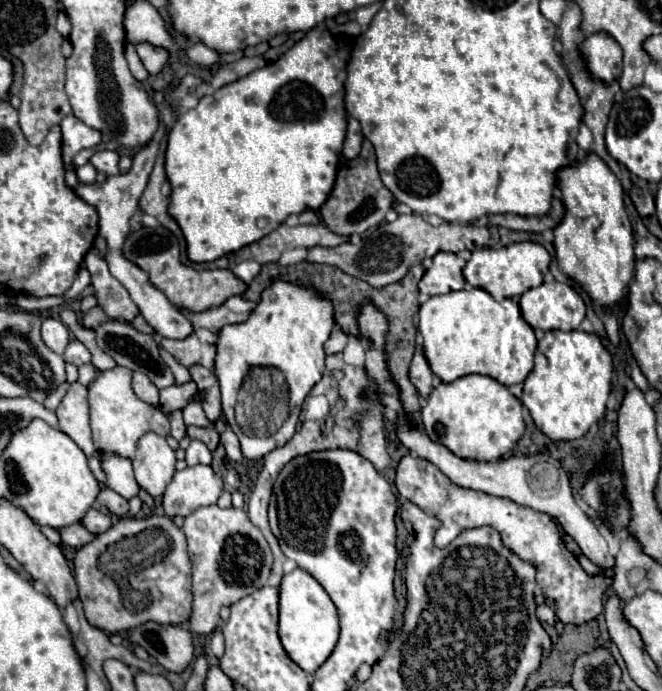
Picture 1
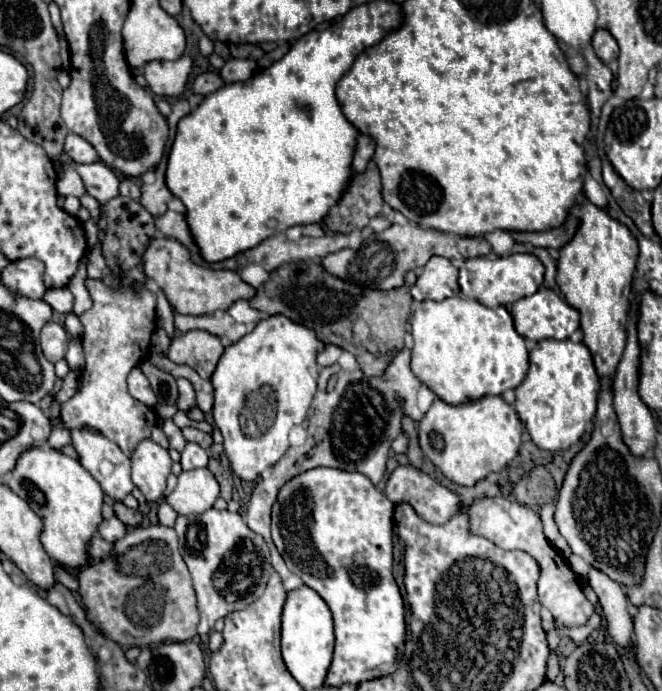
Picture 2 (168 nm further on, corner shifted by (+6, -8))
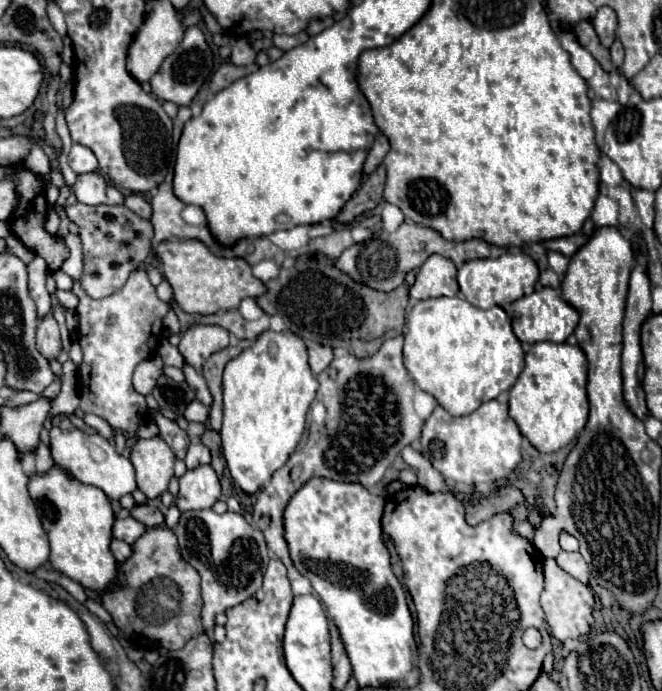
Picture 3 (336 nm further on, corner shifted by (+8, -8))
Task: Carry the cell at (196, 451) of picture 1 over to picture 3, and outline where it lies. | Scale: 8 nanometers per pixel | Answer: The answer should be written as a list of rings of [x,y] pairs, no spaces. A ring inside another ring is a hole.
[[[192,440],[188,446],[188,454],[186,454],[184,462],[188,468],[196,468],[200,464],[210,464],[210,450],[200,440]]]

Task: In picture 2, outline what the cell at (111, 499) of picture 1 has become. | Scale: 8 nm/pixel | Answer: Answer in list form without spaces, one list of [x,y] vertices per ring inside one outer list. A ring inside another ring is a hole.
[[[114,502],[114,514],[118,516],[118,520],[122,520],[128,528],[134,528],[142,522],[142,514],[140,510],[130,510],[126,508],[122,502]]]

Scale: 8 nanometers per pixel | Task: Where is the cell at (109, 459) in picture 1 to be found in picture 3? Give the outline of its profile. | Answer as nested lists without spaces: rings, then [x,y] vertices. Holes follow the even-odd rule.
[[[52,426],[50,428],[50,454],[54,458],[54,464],[64,468],[68,476],[72,476],[74,480],[82,484],[92,484],[92,486],[102,488],[110,500],[118,500],[124,494],[132,494],[136,490],[132,462],[116,454],[114,446],[110,446],[110,442],[98,434],[84,434],[78,428],[64,432],[58,426]]]

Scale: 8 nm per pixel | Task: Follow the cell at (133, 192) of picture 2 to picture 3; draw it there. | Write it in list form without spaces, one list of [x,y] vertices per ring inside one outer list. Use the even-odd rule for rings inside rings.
[[[128,194],[128,196],[124,198],[124,204],[126,204],[128,208],[132,208],[132,212],[136,212],[140,218],[150,220],[150,216],[152,216],[152,206],[148,204],[148,200],[146,200],[142,194]]]

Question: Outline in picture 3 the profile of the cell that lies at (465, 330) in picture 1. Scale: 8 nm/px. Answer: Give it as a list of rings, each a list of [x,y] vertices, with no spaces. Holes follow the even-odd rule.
[[[458,296],[428,298],[420,300],[408,314],[408,332],[404,334],[404,366],[418,388],[432,394],[448,414],[466,416],[472,414],[480,404],[494,400],[500,392],[510,390],[524,368],[524,352],[512,332],[510,318],[500,306],[480,310]]]

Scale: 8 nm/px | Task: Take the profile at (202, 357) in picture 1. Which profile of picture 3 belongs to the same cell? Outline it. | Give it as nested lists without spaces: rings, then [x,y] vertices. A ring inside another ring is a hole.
[[[194,324],[190,326],[180,344],[178,350],[186,358],[190,366],[194,366],[198,372],[202,370],[202,364],[212,356],[214,352],[220,352],[228,346],[228,332],[220,326],[206,326],[206,324]]]

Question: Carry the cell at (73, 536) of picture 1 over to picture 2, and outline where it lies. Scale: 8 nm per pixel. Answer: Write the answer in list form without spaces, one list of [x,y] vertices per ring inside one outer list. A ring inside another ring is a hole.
[[[98,534],[92,536],[90,544],[88,544],[88,554],[92,560],[102,560],[102,558],[108,558],[112,552],[112,544],[108,544],[106,540],[102,540]]]

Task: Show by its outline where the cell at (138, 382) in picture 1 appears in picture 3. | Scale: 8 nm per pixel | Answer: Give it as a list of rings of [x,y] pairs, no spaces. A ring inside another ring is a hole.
[[[152,356],[142,364],[138,364],[138,368],[134,370],[134,388],[144,396],[150,394],[156,386],[156,380],[162,374],[162,368],[164,368],[164,362],[160,356]]]

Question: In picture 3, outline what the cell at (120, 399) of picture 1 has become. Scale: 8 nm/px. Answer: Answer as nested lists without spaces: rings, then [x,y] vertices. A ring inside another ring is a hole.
[[[76,234],[66,236],[66,246],[70,256],[64,260],[62,270],[72,276],[74,288],[72,292],[78,296],[76,316],[78,316],[78,332],[80,346],[84,352],[84,360],[80,364],[80,410],[92,412],[104,418],[112,428],[118,428],[126,434],[128,444],[124,448],[124,456],[130,454],[132,444],[138,440],[134,436],[136,428],[148,420],[148,406],[144,396],[140,396],[132,388],[132,372],[134,368],[150,358],[158,346],[156,338],[162,338],[162,318],[170,310],[168,302],[162,302],[156,296],[156,288],[150,284],[148,274],[138,268],[130,274],[128,282],[114,292],[112,296],[94,300],[80,288],[82,276],[82,248],[80,238]]]

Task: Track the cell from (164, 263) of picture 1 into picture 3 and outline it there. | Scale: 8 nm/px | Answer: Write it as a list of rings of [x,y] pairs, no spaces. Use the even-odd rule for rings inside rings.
[[[200,240],[162,242],[156,248],[164,276],[174,290],[174,300],[188,314],[216,314],[220,310],[238,308],[244,298],[258,298],[266,292],[266,284],[254,278],[250,264],[244,258],[222,258],[212,254]]]

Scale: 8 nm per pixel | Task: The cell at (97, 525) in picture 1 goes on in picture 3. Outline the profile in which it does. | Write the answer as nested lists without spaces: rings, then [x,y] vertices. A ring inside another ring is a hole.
[[[132,516],[126,518],[126,520],[116,520],[114,522],[114,538],[124,540],[128,544],[134,544],[144,532],[146,532],[146,526],[140,524],[138,520],[134,520]]]

